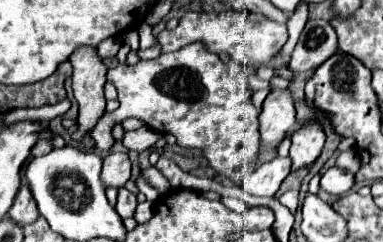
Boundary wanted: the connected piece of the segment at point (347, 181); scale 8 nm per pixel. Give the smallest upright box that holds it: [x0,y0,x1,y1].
[320,166,354,196]

